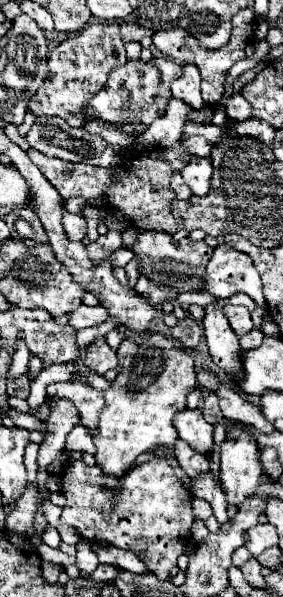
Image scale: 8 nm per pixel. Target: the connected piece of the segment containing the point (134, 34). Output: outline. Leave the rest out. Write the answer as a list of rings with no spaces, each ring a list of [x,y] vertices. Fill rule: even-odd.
[[[121,22],[121,38],[123,42],[131,42],[131,40],[141,40],[145,36],[151,36],[153,32],[139,26],[139,24],[129,24],[129,22]]]

